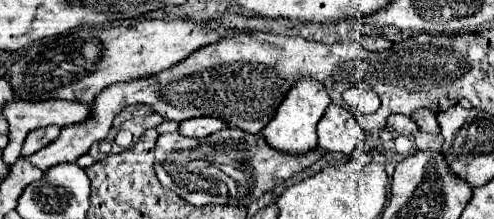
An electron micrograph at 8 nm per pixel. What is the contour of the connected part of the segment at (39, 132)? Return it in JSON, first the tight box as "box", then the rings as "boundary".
{"box":[21,126,61,156],"boundary":[[[49,126],[49,128],[37,128],[37,130],[29,132],[29,136],[23,142],[21,156],[29,156],[29,154],[45,148],[47,144],[51,144],[59,136],[59,130],[61,128],[57,128],[57,126]]]}

